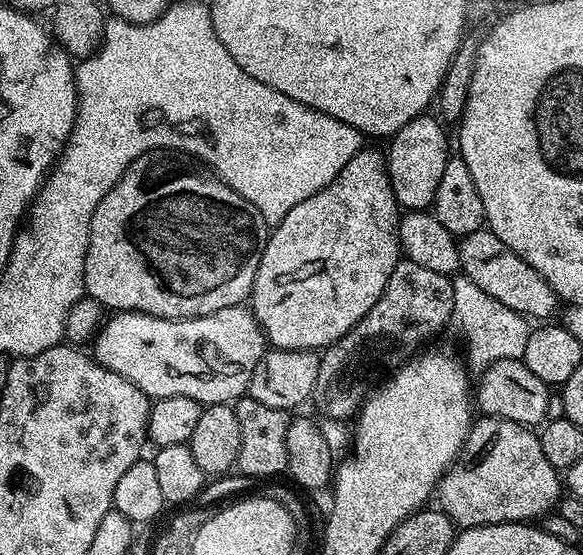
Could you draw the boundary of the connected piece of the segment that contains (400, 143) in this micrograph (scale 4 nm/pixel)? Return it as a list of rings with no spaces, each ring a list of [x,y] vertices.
[[[429,113],[408,120],[389,139],[390,150],[386,154],[386,171],[392,184],[394,198],[403,211],[429,211],[434,204],[436,188],[440,188],[440,179],[444,173],[444,164],[452,157],[452,142],[446,139],[447,127],[437,117],[430,118]]]

